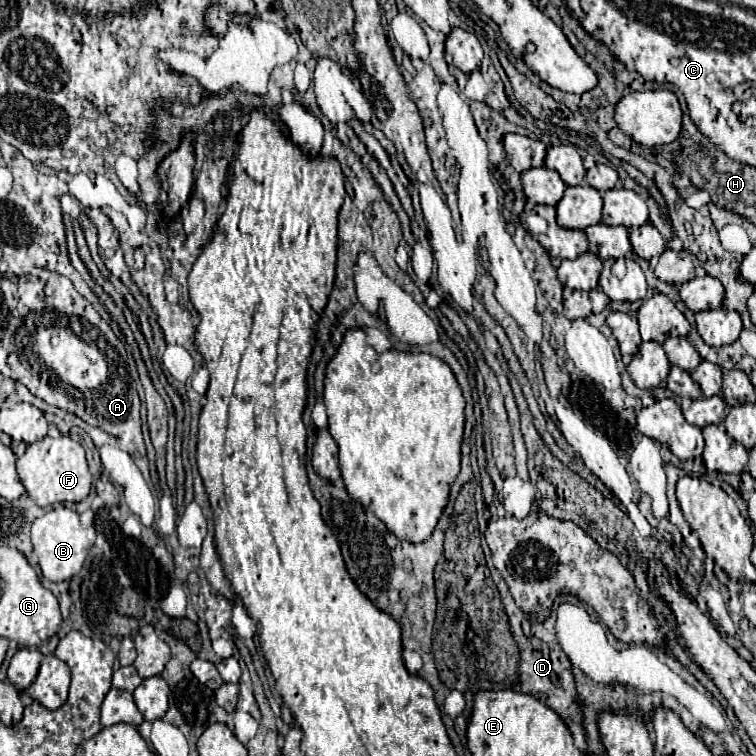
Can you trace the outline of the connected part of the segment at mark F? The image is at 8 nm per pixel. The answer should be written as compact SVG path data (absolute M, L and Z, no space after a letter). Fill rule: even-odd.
M47 436L27 446L27 452L17 460L19 478L27 494L39 506L51 506L55 502L81 502L91 490L91 472L87 468L85 450L69 436Z

